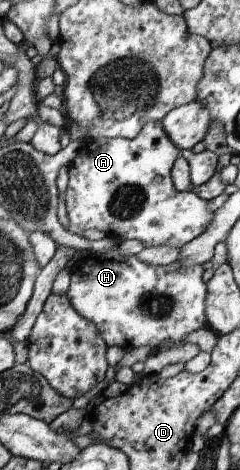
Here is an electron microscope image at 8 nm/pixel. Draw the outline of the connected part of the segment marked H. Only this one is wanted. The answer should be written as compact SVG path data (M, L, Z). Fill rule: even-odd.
M119 249L113 250L104 254L90 253L89 257L81 257L76 261L76 268L71 271L71 280L69 290L66 296L69 298L73 309L78 311L80 316L92 321L96 328L99 330L100 336L105 340L107 346L117 345L128 351L133 348L150 347L154 353L168 350L169 348L176 348L187 343L187 337L191 332L205 327L205 296L207 295L207 285L203 283L203 268L201 266L195 266L190 268L181 268L171 271L163 271L163 268L156 265L146 264L137 259L137 256L125 256Z

